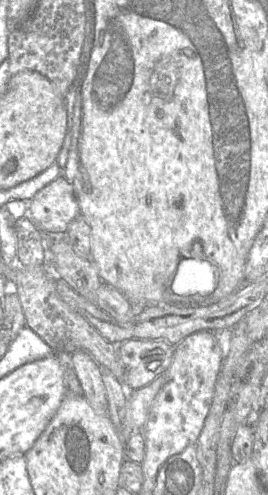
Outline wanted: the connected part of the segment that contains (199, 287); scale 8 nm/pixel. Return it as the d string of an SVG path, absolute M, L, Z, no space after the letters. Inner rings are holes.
M182 259L171 284L172 297L177 300L205 298L215 288L214 267L198 259Z

